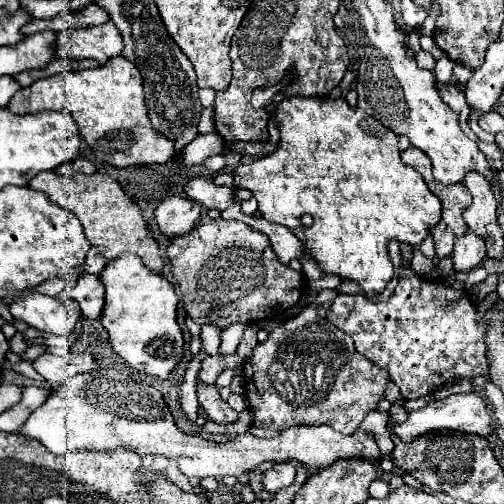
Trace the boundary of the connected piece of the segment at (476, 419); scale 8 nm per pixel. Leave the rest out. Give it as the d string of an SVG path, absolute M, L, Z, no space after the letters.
M456 394L448 396L444 400L432 402L420 410L412 410L404 422L394 422L392 432L402 440L402 442L412 442L422 434L434 432L434 430L458 430L464 434L476 434L476 436L488 436L494 424L494 412L486 408L486 402L478 394Z

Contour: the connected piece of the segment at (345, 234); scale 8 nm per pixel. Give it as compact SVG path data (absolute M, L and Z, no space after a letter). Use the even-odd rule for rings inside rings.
M290 76L272 88L258 88L252 94L252 106L272 110L272 118L280 122L280 142L276 152L264 160L240 164L234 170L234 184L236 188L252 192L264 220L286 226L302 242L306 256L318 264L322 274L334 274L340 280L356 282L364 290L364 296L376 302L378 294L392 280L392 262L386 248L388 242L398 240L418 248L430 234L430 228L440 222L440 200L428 190L420 172L402 164L398 136L378 120L364 116L364 112L352 110L346 100L294 96L272 106L272 98L288 82ZM304 214L314 218L312 226L300 224L300 216Z

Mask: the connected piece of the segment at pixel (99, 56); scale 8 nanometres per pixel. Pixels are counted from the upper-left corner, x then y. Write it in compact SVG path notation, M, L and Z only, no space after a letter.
M112 22L58 32L56 44L58 44L56 56L60 58L70 58L70 60L90 58L100 64L106 64L112 56L118 56L124 48L120 32Z

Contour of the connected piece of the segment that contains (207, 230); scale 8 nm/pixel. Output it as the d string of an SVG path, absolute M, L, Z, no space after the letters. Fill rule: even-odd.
M202 214L188 236L178 236L170 242L166 254L188 318L212 324L218 330L236 322L270 320L292 308L306 288L296 270L278 262L266 234L236 220L212 220ZM244 236L250 240L244 240Z

